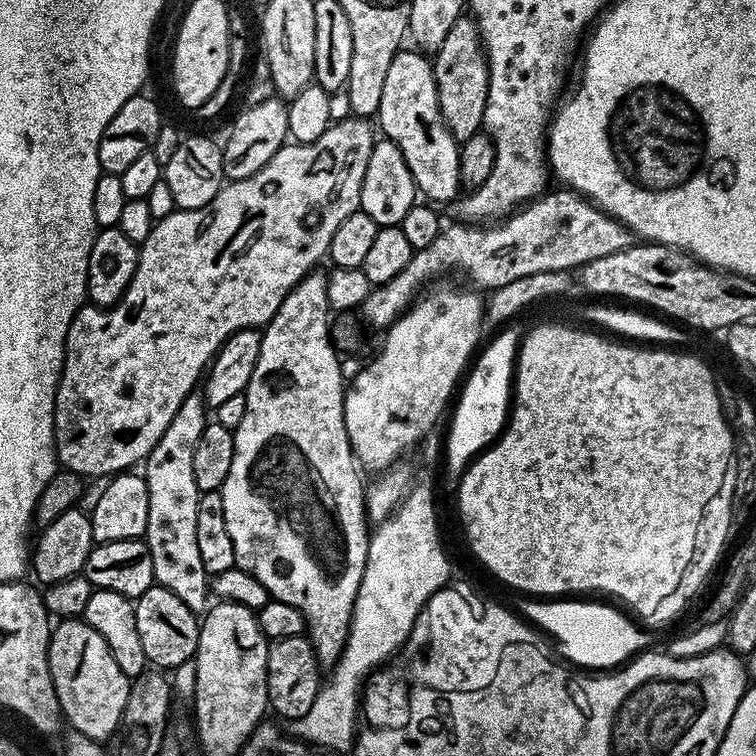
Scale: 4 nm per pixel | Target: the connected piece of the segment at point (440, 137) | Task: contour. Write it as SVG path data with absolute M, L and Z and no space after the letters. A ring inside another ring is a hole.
M419 50L411 51L397 52L394 62L390 62L390 71L382 85L382 106L378 113L380 128L384 131L381 133L396 143L398 150L402 150L402 158L406 158L406 166L410 166L410 174L421 197L432 202L452 202L462 192L460 144L452 137L442 118L432 60Z

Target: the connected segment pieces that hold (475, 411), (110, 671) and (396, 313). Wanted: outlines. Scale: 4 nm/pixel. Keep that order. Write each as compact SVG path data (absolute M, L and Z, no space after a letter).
M508 328L501 336L494 337L492 345L481 354L480 361L471 365L459 389L460 401L452 416L452 429L448 432L446 450L452 453L452 460L471 461L476 456L472 448L481 453L501 435L510 415L510 393L514 388L514 361L517 356L518 336L516 340L515 330Z
M64 618L60 624L51 629L48 637L48 669L54 682L56 697L60 699L60 710L65 721L68 720L71 731L86 734L86 738L97 742L104 742L107 736L112 736L121 727L126 710L126 698L128 697L128 685L130 678L122 674L122 666L114 662L114 654L110 646L106 646L106 638L94 630L82 618Z
M545 191L499 222L487 226L477 226L472 222L452 222L449 228L448 225L441 227L438 238L434 238L430 246L413 251L402 274L394 274L390 282L369 291L368 297L358 309L363 323L367 327L369 324L372 328L387 330L417 299L421 291L420 284L451 268L461 272L469 280L469 285L480 290L495 290L530 274L579 270L585 264L594 262L594 258L606 258L606 254L618 254L632 247L634 233L621 220L615 220L579 192L552 191Z

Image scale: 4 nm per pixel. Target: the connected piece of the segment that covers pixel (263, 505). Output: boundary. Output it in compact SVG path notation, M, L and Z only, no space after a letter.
M313 270L293 286L290 294L286 294L286 298L282 298L282 306L278 306L271 322L264 325L260 333L262 350L258 350L258 363L254 365L254 374L250 374L248 387L242 393L246 398L246 410L242 414L242 422L238 422L238 426L232 434L234 462L230 462L230 474L226 474L226 482L219 490L226 514L226 530L230 530L230 542L234 542L236 567L250 573L254 578L258 578L258 582L262 582L262 586L266 586L271 599L286 602L304 615L306 635L314 646L316 657L324 666L335 665L346 646L354 602L358 598L358 586L362 582L362 574L366 570L366 554L370 535L370 521L364 513L366 484L365 481L360 481L361 469L358 467L356 457L352 455L352 444L348 441L346 434L346 422L344 421L346 376L344 380L344 372L340 369L338 358L340 356L333 345L328 308L330 309L330 297L327 275L323 271L320 273L320 270Z

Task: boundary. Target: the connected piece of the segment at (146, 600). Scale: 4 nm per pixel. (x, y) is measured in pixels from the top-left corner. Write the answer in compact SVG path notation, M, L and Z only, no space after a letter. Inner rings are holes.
M153 583L146 594L135 597L138 634L142 637L142 650L146 650L149 665L156 670L180 668L196 655L201 621L197 613L182 602L175 594L170 594L161 584Z

